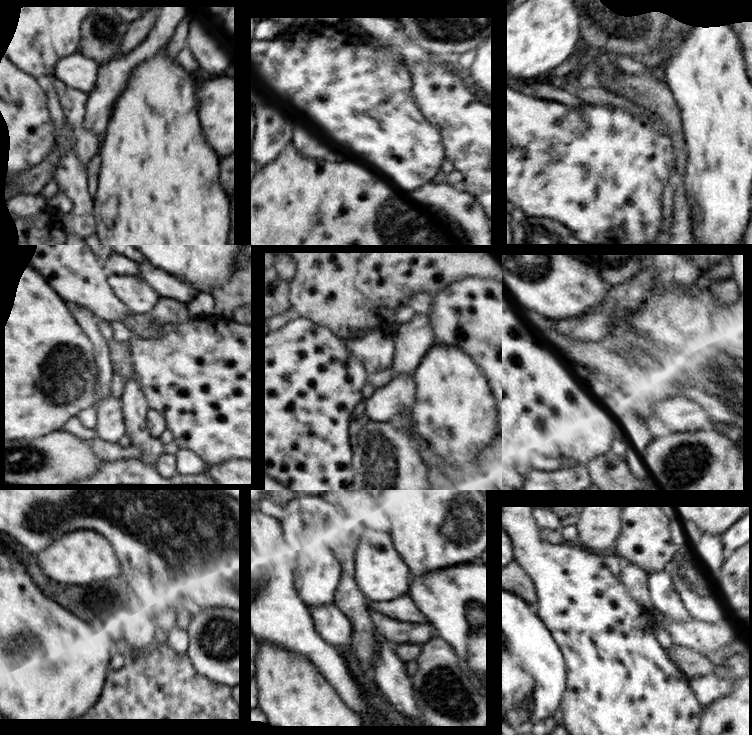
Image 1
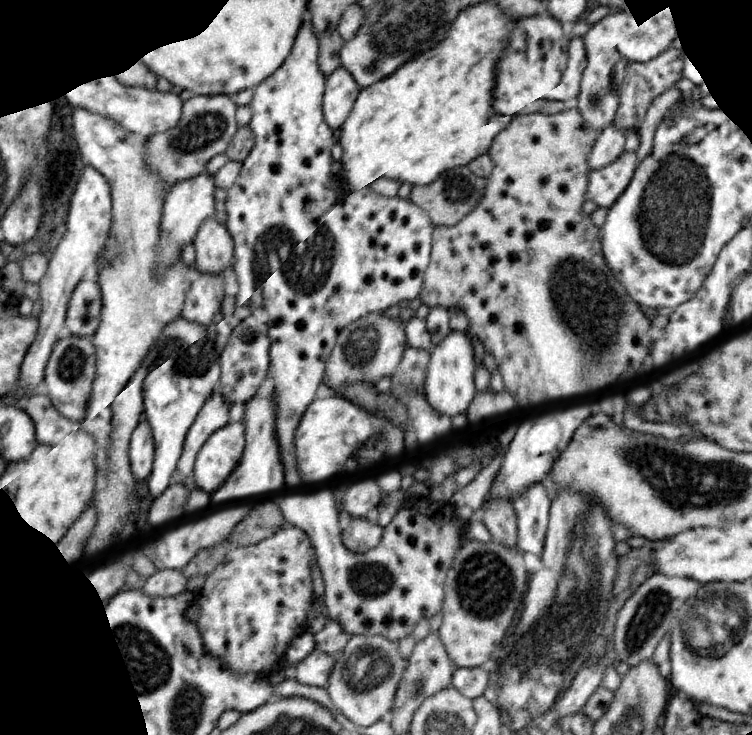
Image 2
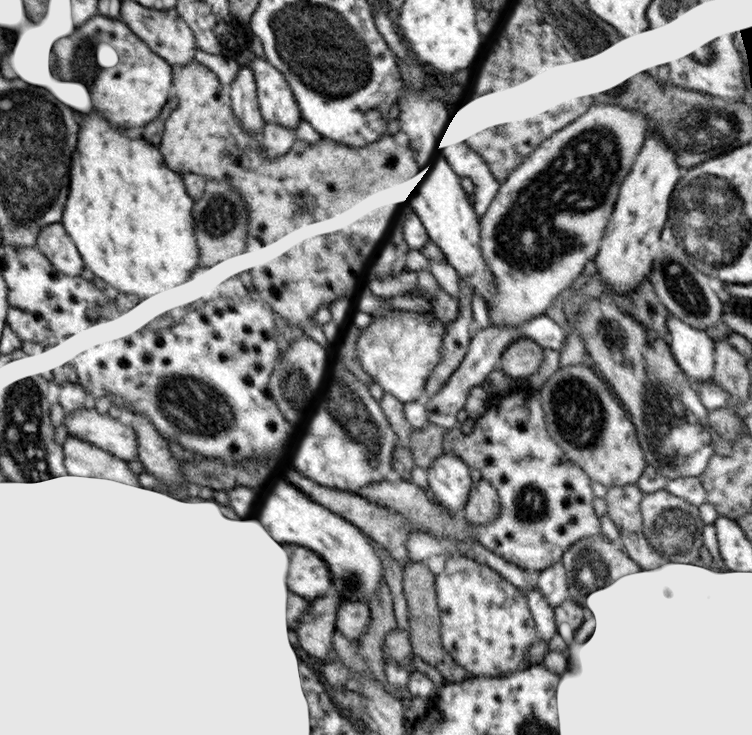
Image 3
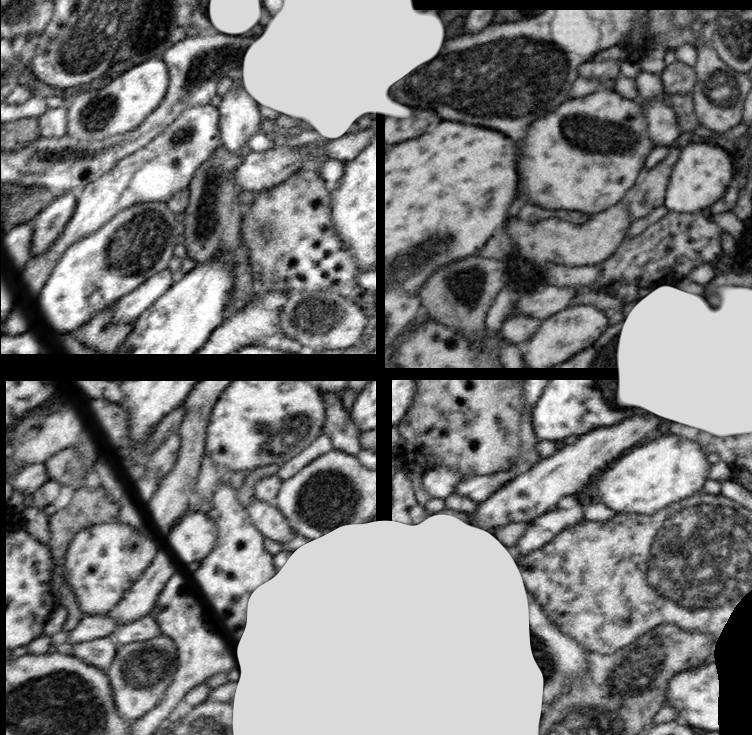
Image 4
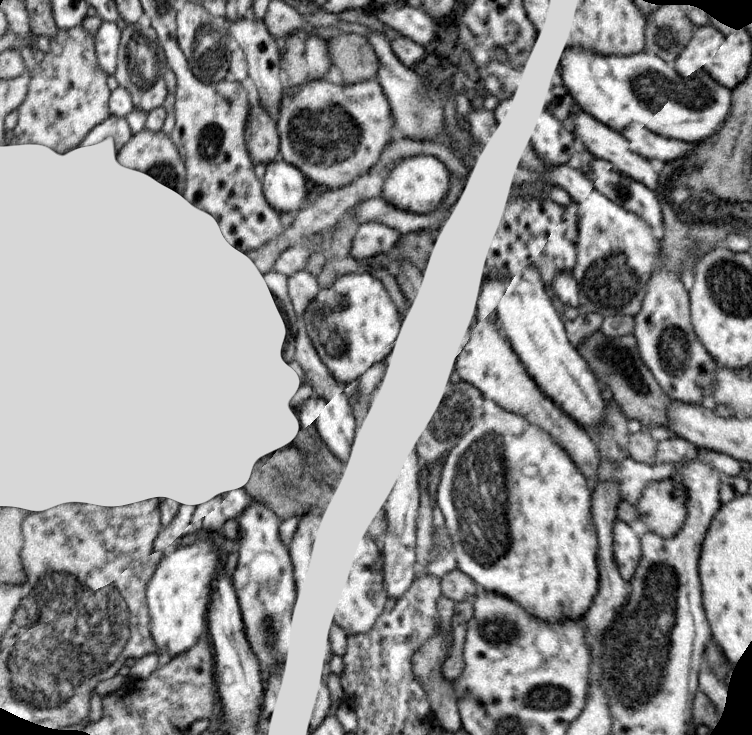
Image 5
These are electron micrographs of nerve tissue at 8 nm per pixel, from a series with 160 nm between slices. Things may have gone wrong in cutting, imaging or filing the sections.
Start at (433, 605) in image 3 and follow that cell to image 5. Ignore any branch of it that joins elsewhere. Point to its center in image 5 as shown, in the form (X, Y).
(351, 53)

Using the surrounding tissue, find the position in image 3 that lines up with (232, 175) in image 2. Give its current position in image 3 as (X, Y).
(77, 391)

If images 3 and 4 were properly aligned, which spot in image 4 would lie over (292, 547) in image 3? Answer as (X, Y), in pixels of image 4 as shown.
(115, 398)

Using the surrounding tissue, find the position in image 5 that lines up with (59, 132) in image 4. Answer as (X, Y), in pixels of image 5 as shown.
(736, 248)

